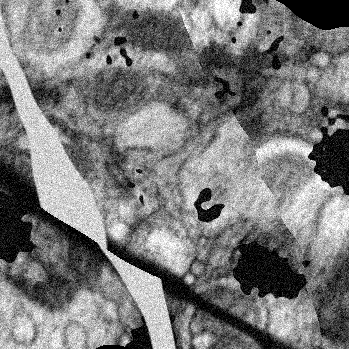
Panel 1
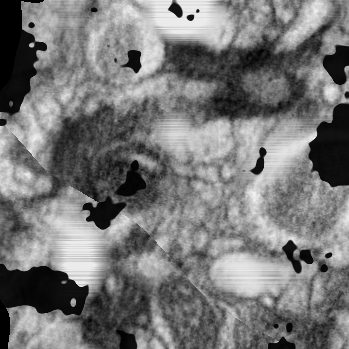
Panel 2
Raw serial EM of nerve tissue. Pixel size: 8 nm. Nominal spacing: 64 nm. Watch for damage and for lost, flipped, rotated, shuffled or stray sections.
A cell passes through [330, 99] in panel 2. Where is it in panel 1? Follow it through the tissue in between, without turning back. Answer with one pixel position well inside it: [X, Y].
[283, 93]

